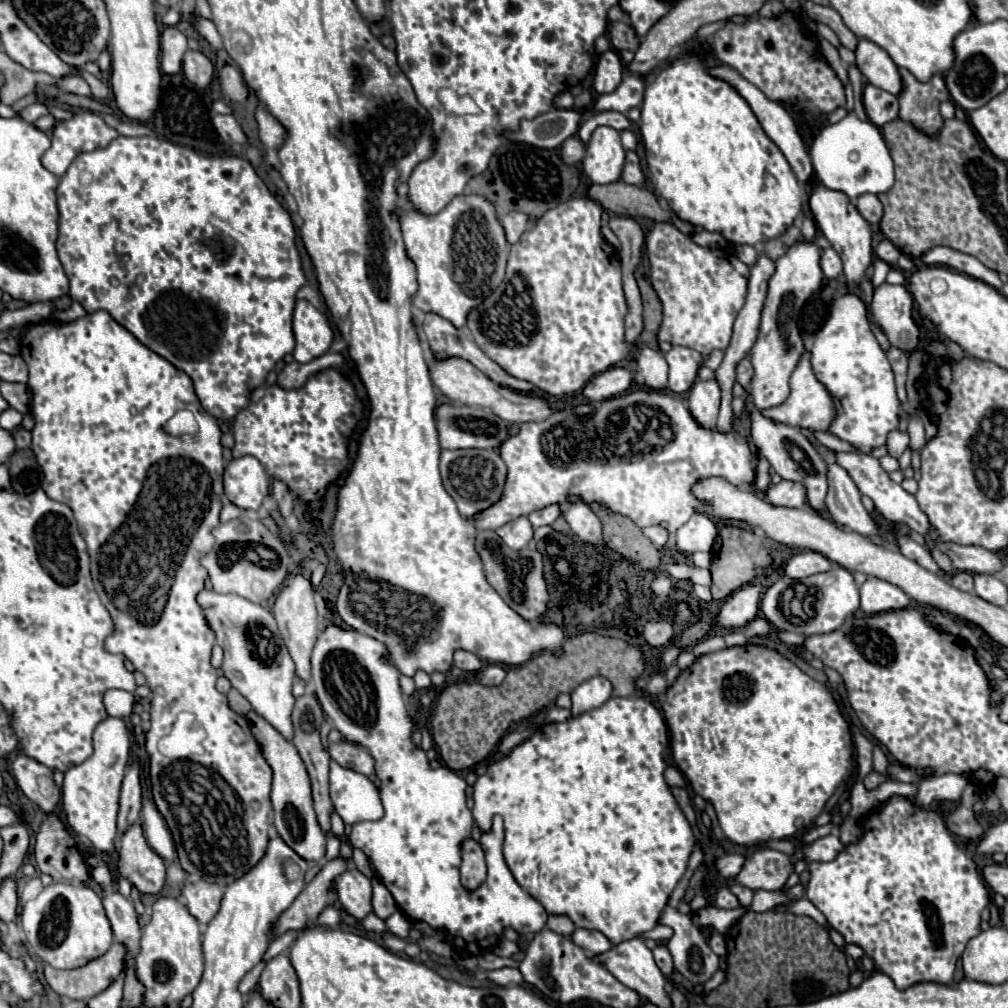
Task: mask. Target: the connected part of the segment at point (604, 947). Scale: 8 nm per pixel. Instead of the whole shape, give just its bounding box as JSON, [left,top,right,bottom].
[573,929,613,953]

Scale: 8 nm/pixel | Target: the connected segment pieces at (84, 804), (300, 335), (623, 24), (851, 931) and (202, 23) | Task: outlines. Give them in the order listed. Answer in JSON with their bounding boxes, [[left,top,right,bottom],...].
[[63,717,129,853],[293,299,333,363],[609,21,641,51],[805,797,989,989],[193,15,223,49]]

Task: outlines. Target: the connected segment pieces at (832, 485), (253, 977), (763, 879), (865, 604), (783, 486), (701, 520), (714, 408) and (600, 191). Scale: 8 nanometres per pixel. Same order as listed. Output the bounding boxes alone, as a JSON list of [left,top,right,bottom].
[[803,429,887,545],[239,961,267,993],[735,847,793,891],[859,577,911,615],[765,481,807,507],[677,513,717,555],[687,381,721,429],[587,181,671,221]]

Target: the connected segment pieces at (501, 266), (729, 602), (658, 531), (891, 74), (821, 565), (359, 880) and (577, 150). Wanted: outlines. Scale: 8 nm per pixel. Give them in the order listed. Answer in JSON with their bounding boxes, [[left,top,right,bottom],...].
[[395,195,509,327],[717,585,761,629],[643,525,667,549],[855,39,903,95],[785,551,833,579],[333,869,373,919],[561,135,585,165]]

